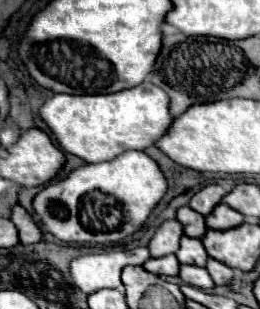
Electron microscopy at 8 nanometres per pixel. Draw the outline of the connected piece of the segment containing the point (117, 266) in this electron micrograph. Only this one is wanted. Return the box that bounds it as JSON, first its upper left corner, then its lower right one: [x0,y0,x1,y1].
[70,247,150,293]

